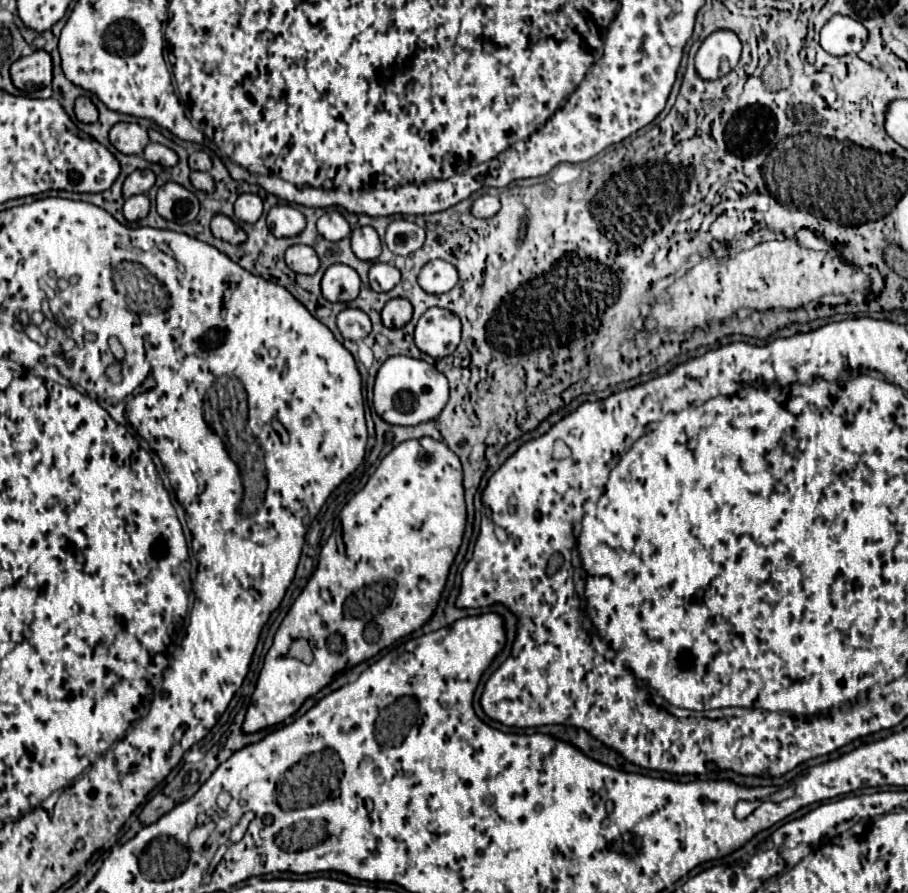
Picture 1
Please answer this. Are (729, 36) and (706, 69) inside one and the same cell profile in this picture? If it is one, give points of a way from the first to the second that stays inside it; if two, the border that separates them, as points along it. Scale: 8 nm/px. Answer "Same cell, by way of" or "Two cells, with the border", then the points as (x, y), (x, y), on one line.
Same cell, by way of (718, 51)

